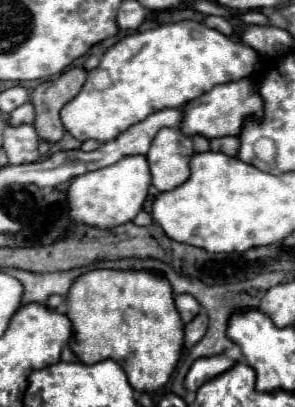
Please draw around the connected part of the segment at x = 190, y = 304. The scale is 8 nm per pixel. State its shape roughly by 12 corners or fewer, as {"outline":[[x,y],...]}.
{"outline":[[189,294],[175,296],[175,306],[185,324],[201,312]]}

